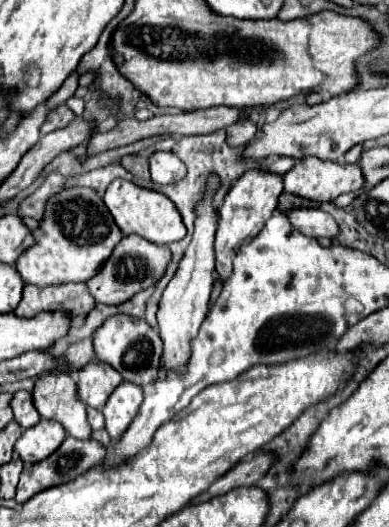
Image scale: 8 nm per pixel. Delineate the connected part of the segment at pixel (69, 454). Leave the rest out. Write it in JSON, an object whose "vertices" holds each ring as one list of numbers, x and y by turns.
{"vertices":[[66,437,64,443,58,447,58,451,54,451,54,455,50,455,48,459,40,461,40,463,34,463,30,467,24,469,22,473,22,479,18,483,18,491,16,491,16,503,22,505,26,503,30,497,34,497,36,493,44,491,44,489,50,489,50,487,56,487,56,485,62,485,62,483,68,483,68,481,74,481,78,475,86,473,88,469,96,467,98,463,102,463,106,455,106,449,104,445,100,445,98,441,94,439,86,439,86,441,78,441,74,437]]}

